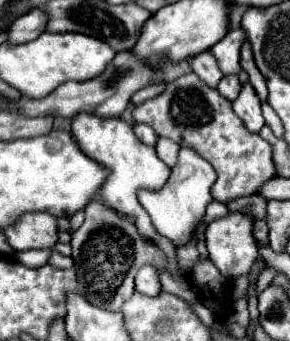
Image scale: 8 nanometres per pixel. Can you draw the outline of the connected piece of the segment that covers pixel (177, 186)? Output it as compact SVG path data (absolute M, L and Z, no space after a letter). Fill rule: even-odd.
M189 147L179 149L179 163L173 167L169 181L163 185L161 191L139 191L139 203L149 213L155 231L167 239L171 239L177 247L187 243L193 225L205 215L207 203L211 197L211 185L215 183L217 175L211 163L207 163L197 151Z

